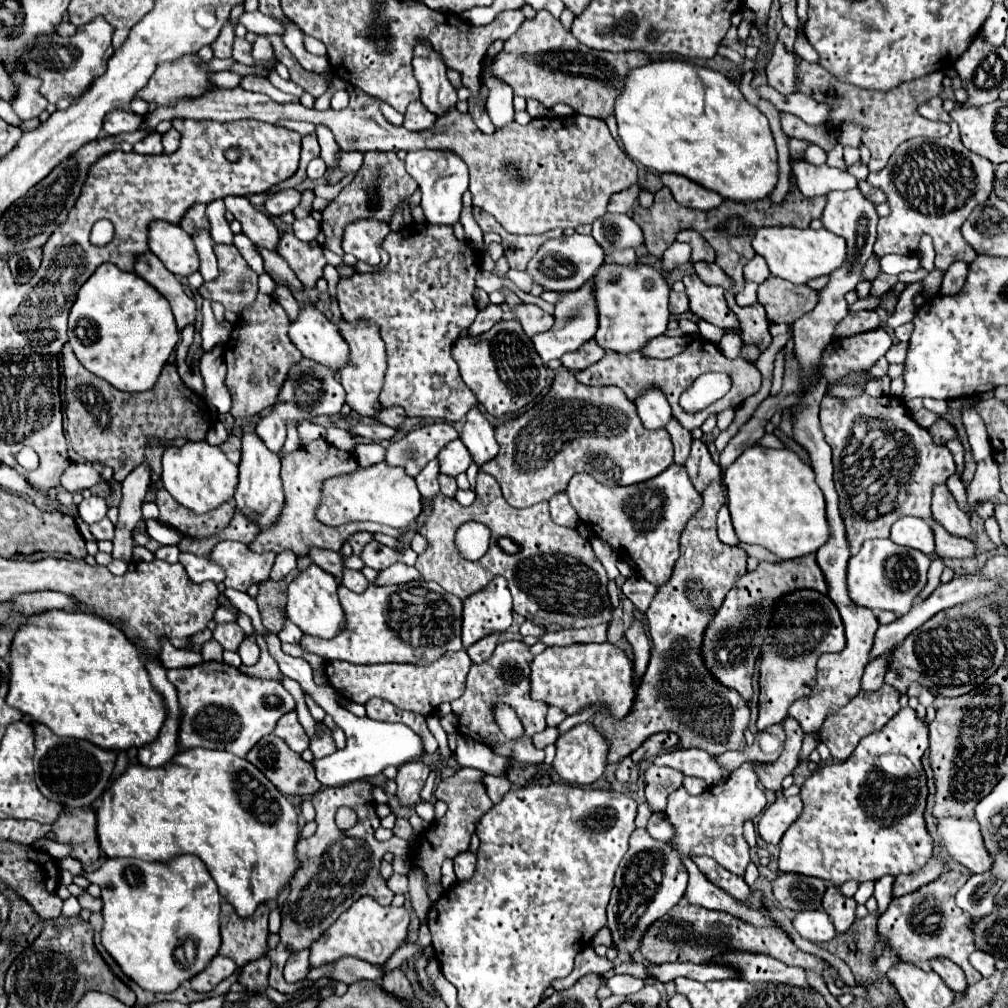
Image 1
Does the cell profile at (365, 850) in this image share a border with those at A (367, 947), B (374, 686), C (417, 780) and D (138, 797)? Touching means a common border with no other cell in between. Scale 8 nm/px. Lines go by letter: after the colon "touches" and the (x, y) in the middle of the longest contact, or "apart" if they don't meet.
A: touches (346, 909)
B: apart
C: apart
D: touches (299, 861)

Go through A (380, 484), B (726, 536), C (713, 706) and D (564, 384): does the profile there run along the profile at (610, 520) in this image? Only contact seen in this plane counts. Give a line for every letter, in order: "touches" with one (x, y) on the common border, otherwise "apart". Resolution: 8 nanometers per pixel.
A: apart
B: apart
C: touches (679, 540)
D: touches (616, 485)

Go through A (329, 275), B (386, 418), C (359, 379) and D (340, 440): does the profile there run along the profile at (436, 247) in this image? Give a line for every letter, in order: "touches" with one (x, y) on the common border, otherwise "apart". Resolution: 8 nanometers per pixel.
A: touches (337, 289)
B: touches (396, 405)
C: touches (384, 350)
D: apart

